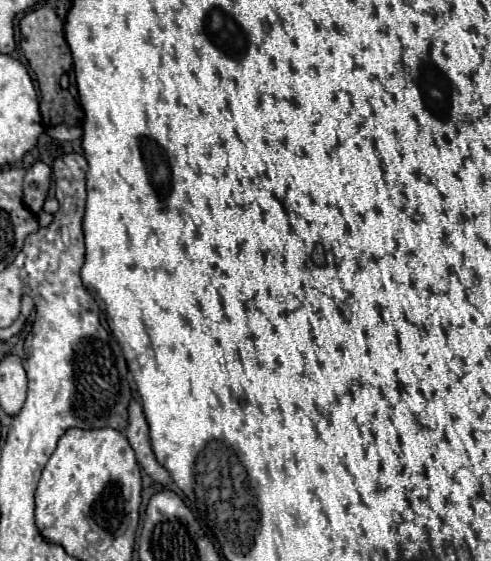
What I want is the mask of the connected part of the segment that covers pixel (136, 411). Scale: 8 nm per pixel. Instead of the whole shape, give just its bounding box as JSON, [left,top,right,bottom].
[125,401,171,487]

